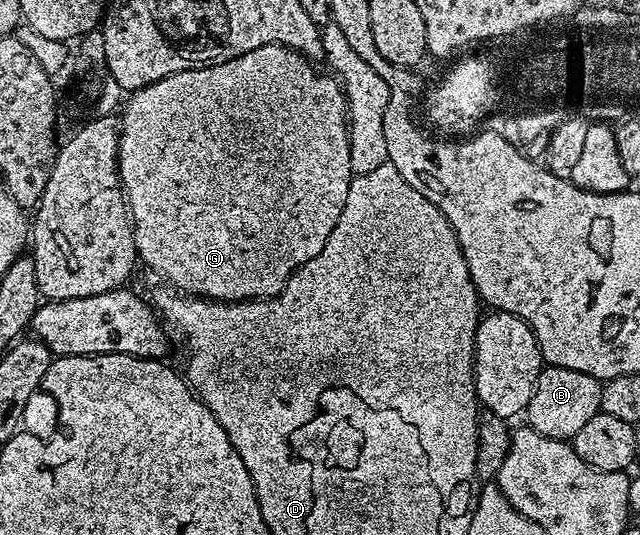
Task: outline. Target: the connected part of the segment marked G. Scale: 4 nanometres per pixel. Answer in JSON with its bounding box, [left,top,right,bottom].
[117,46,350,303]

